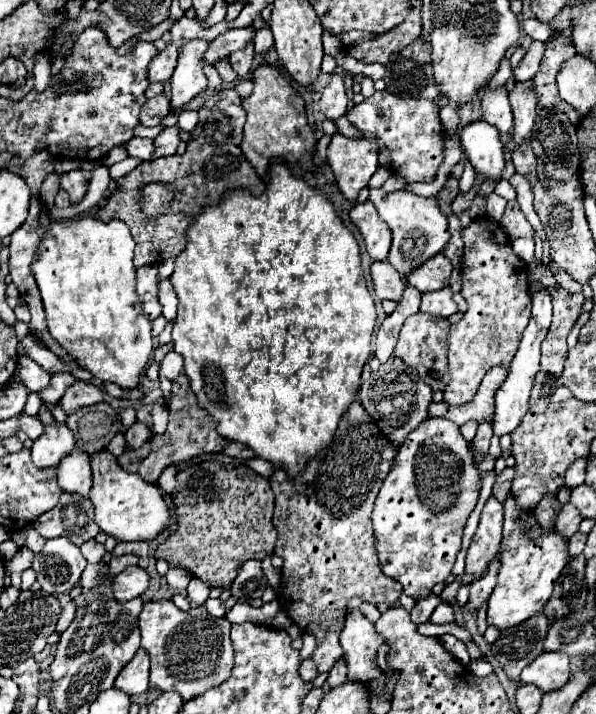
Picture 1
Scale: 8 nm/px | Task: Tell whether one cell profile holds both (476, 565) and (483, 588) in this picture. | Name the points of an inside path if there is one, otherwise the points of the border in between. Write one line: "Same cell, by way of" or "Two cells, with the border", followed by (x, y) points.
Two cells, with the border (469, 585), (483, 578), (490, 564), (498, 557)

